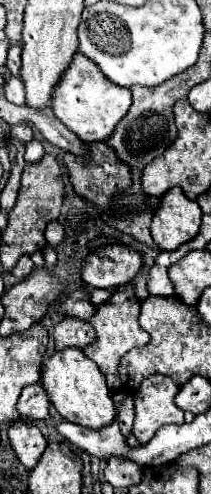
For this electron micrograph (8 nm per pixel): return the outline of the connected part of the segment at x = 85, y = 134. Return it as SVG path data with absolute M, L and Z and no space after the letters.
M77 53L71 67L63 73L61 81L55 87L51 107L57 119L67 125L81 141L97 143L107 141L109 135L115 131L117 123L127 115L131 107L131 91L107 81L99 67L93 67L93 63L85 59L85 55Z

